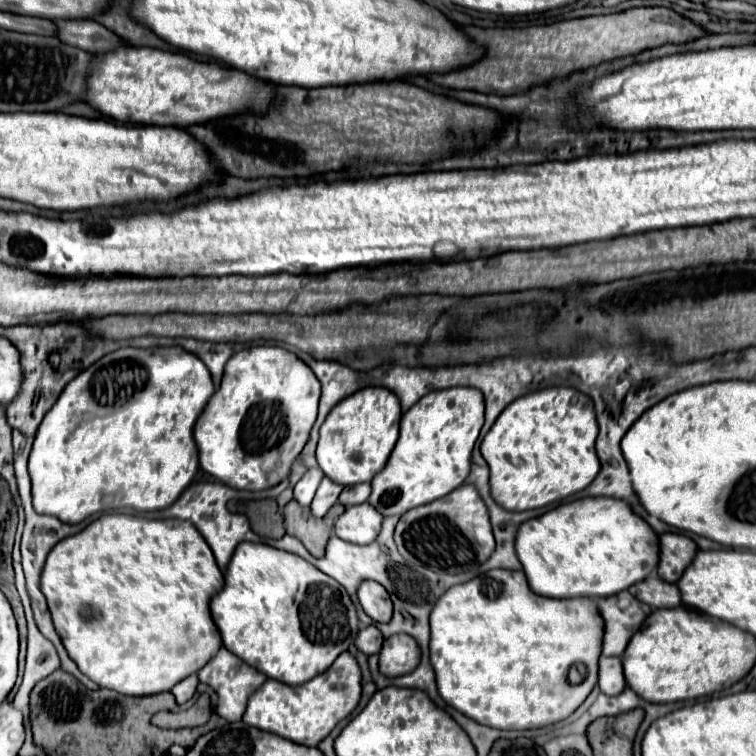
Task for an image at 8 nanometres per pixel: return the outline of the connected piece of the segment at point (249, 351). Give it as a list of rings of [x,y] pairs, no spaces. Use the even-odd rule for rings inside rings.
[[[257,346],[245,348],[229,358],[221,386],[209,398],[201,416],[195,422],[195,442],[199,448],[201,468],[237,490],[263,490],[267,474],[277,474],[281,480],[289,476],[293,460],[309,440],[311,426],[317,418],[321,384],[313,370],[295,354],[283,348]]]

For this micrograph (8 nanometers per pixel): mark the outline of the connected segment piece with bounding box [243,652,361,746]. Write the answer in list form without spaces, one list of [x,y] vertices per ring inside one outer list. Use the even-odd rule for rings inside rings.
[[[343,652],[327,672],[315,676],[305,684],[287,686],[279,680],[267,680],[249,698],[243,722],[259,730],[279,734],[303,746],[317,746],[323,738],[331,734],[331,730],[343,718],[347,718],[357,708],[359,700],[361,700],[361,670],[355,656],[351,652]]]

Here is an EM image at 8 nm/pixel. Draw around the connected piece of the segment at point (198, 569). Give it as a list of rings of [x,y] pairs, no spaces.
[[[103,514],[101,518],[93,520],[87,528],[83,528],[79,534],[63,538],[49,552],[45,568],[43,568],[43,576],[41,576],[41,588],[49,602],[55,630],[61,636],[63,646],[67,648],[71,660],[79,666],[79,670],[85,676],[89,676],[101,688],[109,688],[109,690],[115,690],[115,692],[127,694],[127,696],[153,696],[153,694],[169,692],[185,676],[199,672],[217,654],[217,650],[223,646],[223,640],[221,640],[221,634],[219,634],[215,622],[211,620],[209,602],[215,594],[221,592],[223,584],[225,584],[223,572],[219,570],[209,544],[205,542],[205,538],[199,534],[199,530],[191,522],[177,520],[177,518],[149,520],[149,518],[131,516],[131,514]]]

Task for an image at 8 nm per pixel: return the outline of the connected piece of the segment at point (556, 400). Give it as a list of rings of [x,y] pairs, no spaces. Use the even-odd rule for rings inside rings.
[[[549,388],[521,396],[501,412],[499,420],[495,420],[481,442],[481,454],[491,468],[491,496],[505,510],[533,510],[581,492],[601,470],[595,452],[595,438],[597,420],[587,394],[571,388]]]

